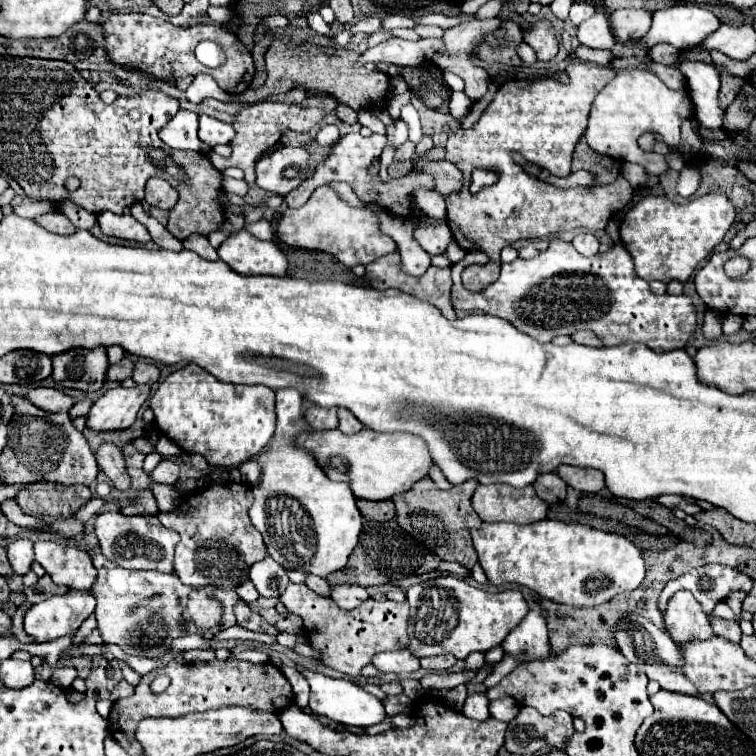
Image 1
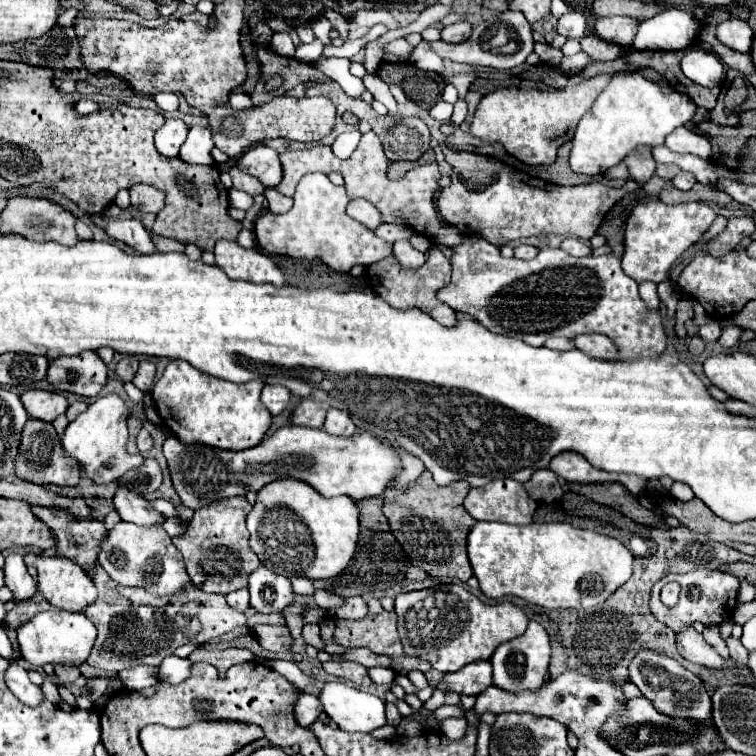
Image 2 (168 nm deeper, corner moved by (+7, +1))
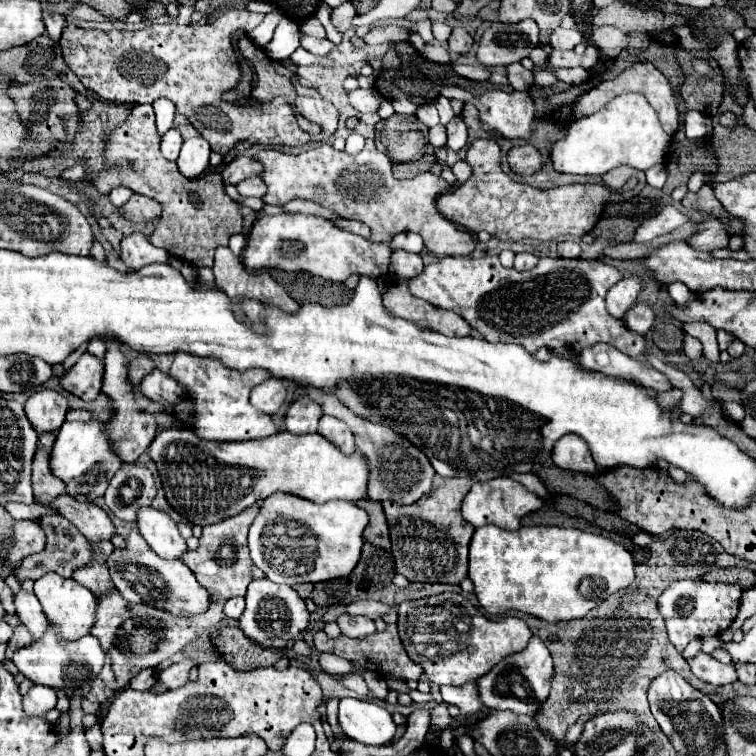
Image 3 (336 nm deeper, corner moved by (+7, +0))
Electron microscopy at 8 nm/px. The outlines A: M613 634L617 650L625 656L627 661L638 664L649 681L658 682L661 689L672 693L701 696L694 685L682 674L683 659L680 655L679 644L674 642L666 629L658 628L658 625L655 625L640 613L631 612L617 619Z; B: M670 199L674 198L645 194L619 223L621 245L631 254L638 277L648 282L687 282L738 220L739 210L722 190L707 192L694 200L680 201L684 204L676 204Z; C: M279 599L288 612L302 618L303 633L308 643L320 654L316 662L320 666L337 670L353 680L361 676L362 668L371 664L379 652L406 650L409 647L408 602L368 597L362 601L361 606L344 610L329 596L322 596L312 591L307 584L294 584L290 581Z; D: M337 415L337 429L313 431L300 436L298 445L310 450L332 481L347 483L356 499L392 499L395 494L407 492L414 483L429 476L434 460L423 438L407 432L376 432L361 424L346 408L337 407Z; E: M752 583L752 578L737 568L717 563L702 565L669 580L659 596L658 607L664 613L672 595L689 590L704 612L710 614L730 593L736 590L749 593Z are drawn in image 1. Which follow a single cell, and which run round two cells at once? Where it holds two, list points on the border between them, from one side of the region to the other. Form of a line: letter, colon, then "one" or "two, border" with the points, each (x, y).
A: one
B: one
C: one
D: two, border (365, 427), (350, 434), (337, 429)
E: one

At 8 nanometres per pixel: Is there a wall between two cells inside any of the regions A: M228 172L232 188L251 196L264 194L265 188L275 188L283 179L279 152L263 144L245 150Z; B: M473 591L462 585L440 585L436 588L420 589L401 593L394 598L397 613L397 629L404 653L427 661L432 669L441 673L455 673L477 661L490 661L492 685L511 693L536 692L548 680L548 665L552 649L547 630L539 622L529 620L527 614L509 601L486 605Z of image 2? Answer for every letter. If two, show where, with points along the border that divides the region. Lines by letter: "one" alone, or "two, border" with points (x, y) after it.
A: two, border (235, 166), (242, 172), (254, 176), (265, 187)
B: two, border (530, 620), (524, 633), (503, 642), (492, 653), (490, 660)

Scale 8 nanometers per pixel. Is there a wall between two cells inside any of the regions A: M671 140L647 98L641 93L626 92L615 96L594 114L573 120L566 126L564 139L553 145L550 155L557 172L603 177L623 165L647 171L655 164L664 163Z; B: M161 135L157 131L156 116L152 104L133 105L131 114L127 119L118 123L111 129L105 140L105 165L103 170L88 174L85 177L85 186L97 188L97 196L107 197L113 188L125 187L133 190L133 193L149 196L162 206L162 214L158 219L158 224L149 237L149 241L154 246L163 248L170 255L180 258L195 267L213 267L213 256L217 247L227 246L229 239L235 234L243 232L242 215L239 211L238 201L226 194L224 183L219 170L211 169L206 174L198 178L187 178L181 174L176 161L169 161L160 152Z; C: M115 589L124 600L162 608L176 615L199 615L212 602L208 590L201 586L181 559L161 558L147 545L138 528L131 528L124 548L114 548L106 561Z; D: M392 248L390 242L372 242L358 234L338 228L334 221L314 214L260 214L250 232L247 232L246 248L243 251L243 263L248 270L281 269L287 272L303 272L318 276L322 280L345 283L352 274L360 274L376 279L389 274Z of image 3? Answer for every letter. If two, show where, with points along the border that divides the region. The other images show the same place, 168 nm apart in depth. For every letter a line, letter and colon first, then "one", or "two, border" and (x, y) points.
A: one
B: one
C: one
D: one

